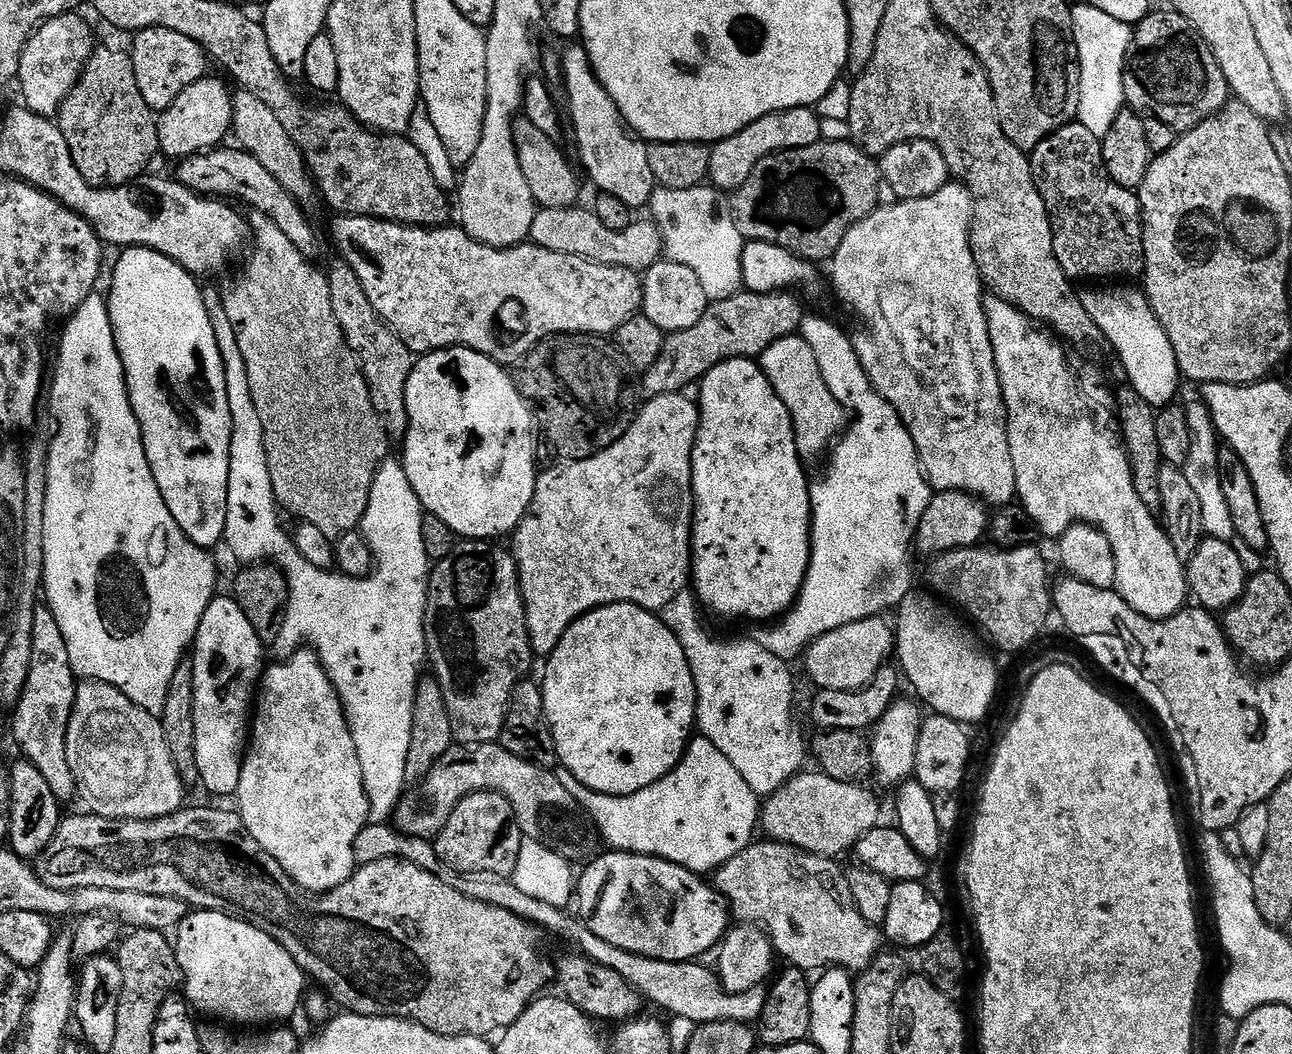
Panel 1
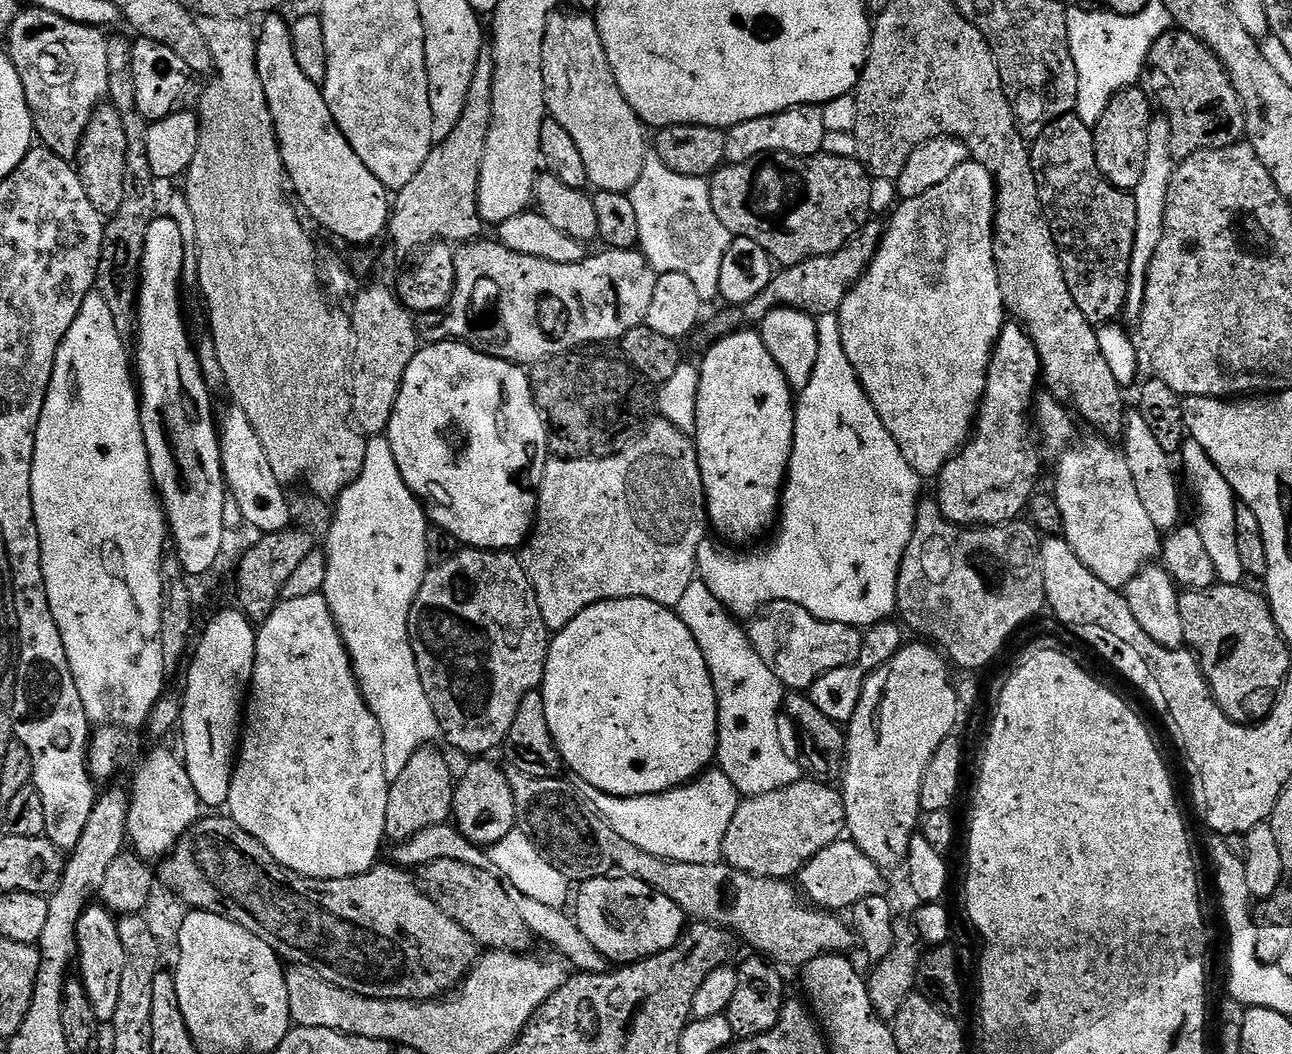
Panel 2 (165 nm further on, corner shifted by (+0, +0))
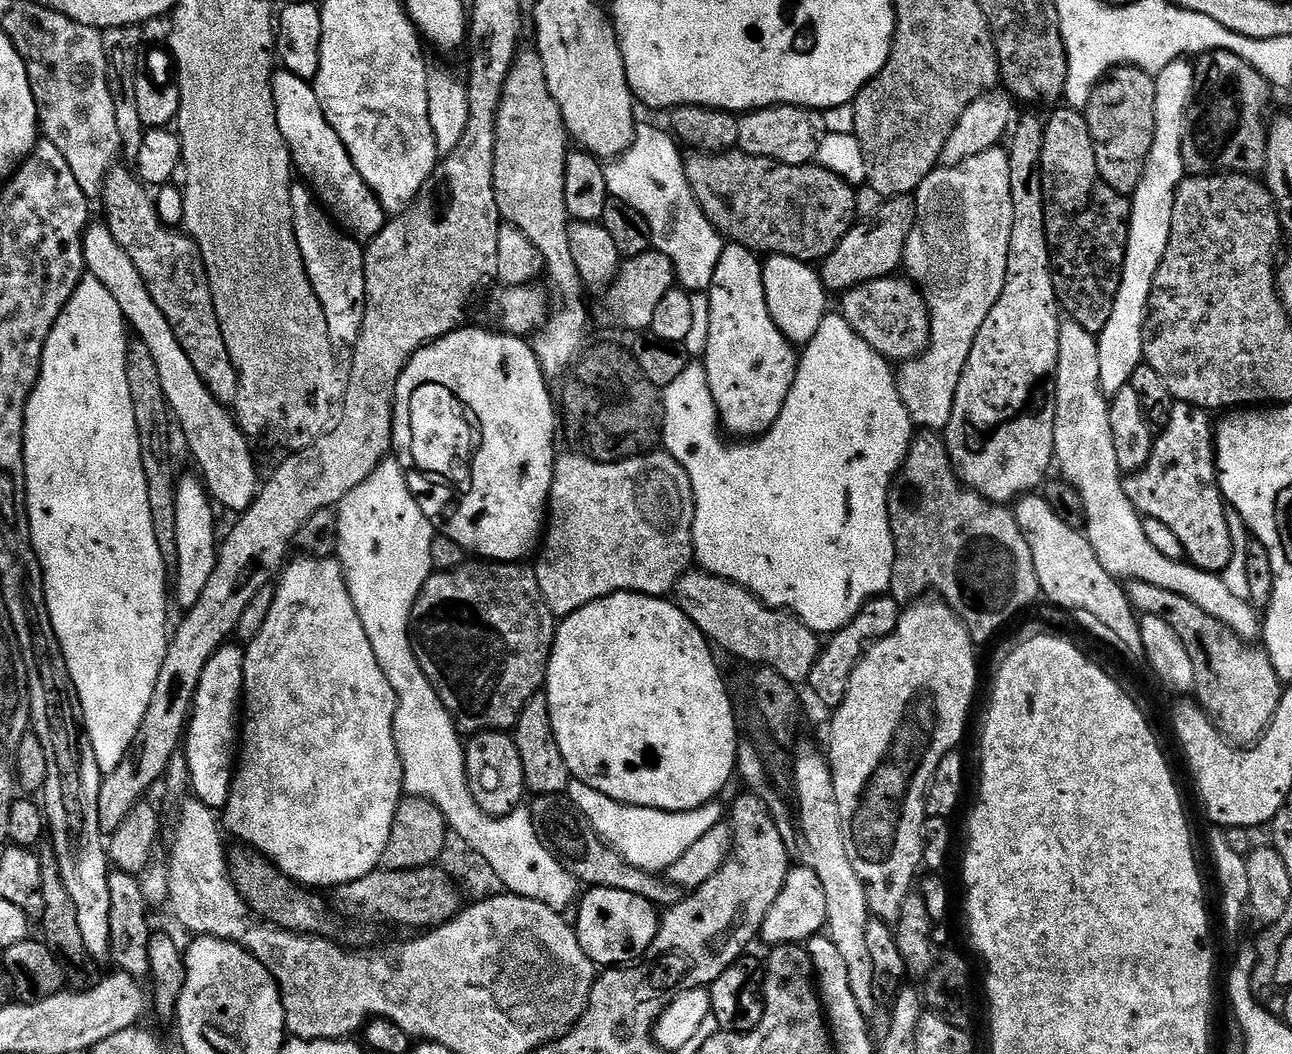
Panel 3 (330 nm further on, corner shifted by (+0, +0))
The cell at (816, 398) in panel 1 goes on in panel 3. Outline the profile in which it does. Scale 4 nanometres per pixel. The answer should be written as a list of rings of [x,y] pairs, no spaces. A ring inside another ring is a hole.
[[[769,255],[763,261],[764,297],[770,310],[770,318],[774,318],[774,326],[782,330],[782,334],[793,346],[803,346],[818,334],[818,326],[822,326],[822,318],[829,315],[828,299],[830,293],[820,280],[819,271],[811,263],[795,260],[789,256]]]

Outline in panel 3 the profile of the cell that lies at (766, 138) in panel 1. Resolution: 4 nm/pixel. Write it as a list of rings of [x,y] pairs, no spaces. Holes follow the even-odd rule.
[[[777,104],[775,108],[758,108],[738,119],[739,151],[751,156],[775,160],[777,164],[810,164],[815,161],[822,138],[828,135],[823,111],[797,108],[795,104]]]

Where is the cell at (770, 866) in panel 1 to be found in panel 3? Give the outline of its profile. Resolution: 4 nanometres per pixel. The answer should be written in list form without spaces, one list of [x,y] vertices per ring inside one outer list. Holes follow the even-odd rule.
[[[567,795],[536,796],[533,801],[533,804],[530,804],[530,811],[538,834],[543,836],[548,849],[560,859],[562,866],[581,885],[588,888],[626,890],[630,894],[638,894],[646,898],[651,904],[657,906],[671,906],[680,903],[681,889],[675,884],[668,883],[663,875],[630,866],[630,862],[623,860],[592,829],[590,822],[582,814],[582,810],[578,810],[578,806],[574,806],[574,802],[569,800]]]

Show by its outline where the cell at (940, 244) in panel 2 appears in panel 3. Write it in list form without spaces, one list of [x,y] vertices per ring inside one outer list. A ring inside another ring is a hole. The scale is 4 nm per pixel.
[[[997,146],[982,154],[974,154],[974,158],[966,158],[966,162],[958,166],[933,167],[932,173],[916,189],[914,199],[916,221],[906,244],[902,268],[907,279],[920,289],[928,304],[931,312],[931,344],[919,358],[899,365],[896,385],[917,429],[944,430],[954,410],[954,394],[958,390],[958,378],[962,378],[966,358],[970,358],[970,346],[974,346],[974,338],[978,338],[978,330],[982,330],[986,314],[994,310],[994,302],[998,302],[1006,282],[1014,214],[1007,151]]]

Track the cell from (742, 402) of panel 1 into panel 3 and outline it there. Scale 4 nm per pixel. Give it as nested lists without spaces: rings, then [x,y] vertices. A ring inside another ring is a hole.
[[[725,243],[722,250],[722,258],[718,258],[718,266],[714,270],[714,282],[707,291],[708,301],[710,302],[710,338],[706,342],[706,350],[702,357],[702,363],[706,370],[706,378],[710,386],[710,394],[714,398],[714,406],[720,415],[720,423],[725,433],[731,434],[736,438],[755,438],[769,432],[774,426],[774,422],[778,418],[778,414],[782,414],[782,406],[786,402],[786,398],[790,394],[790,390],[794,386],[794,378],[796,377],[796,365],[798,363],[798,352],[788,339],[782,334],[782,330],[778,330],[778,326],[774,326],[774,318],[770,318],[770,310],[766,306],[766,298],[764,297],[764,269],[761,261],[758,259],[757,253],[751,248],[734,244]]]

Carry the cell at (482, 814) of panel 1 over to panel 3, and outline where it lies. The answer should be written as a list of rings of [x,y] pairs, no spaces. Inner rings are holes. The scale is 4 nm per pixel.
[[[507,731],[477,732],[467,741],[464,749],[466,774],[474,802],[487,816],[509,816],[525,803],[526,785],[522,758],[515,739]]]

